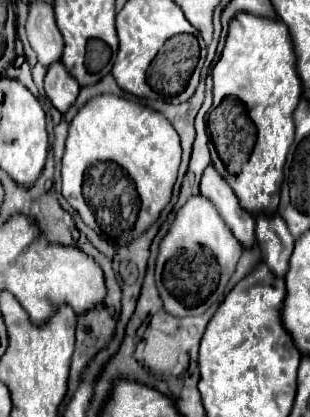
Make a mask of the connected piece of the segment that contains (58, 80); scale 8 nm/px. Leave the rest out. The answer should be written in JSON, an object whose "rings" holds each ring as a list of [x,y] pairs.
{"rings":[[[55,62],[45,76],[45,92],[49,96],[49,100],[53,102],[53,106],[65,114],[77,100],[81,86],[77,84],[77,80],[65,70],[65,66],[61,62]]]}

